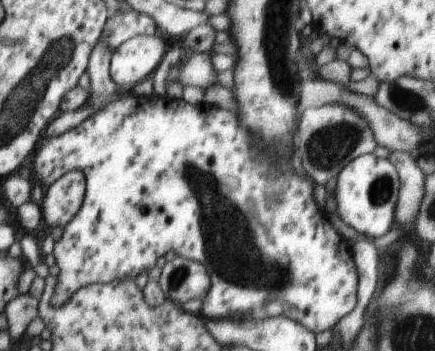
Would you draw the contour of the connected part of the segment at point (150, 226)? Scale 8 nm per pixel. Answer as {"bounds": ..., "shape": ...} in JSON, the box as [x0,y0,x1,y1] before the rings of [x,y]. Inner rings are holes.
{"bounds":[33,94,358,334],"shape":[[[126,94],[116,102],[110,102],[104,110],[96,111],[94,116],[84,120],[80,126],[64,132],[62,136],[52,136],[42,141],[41,147],[34,154],[33,183],[37,181],[46,190],[53,182],[66,176],[73,170],[86,170],[87,190],[85,194],[84,209],[74,216],[74,220],[66,226],[60,239],[54,244],[54,256],[59,267],[58,288],[54,294],[54,303],[58,307],[73,304],[80,294],[80,290],[93,284],[110,284],[114,280],[135,280],[142,272],[148,272],[160,256],[172,250],[175,256],[188,260],[198,261],[208,274],[210,286],[201,298],[199,314],[203,318],[215,320],[252,318],[264,320],[274,316],[284,316],[299,322],[309,331],[318,334],[320,330],[330,330],[340,318],[344,318],[356,304],[356,290],[358,284],[354,263],[350,258],[350,247],[346,239],[330,226],[328,218],[320,212],[318,204],[312,198],[315,182],[308,175],[298,176],[292,169],[289,159],[278,158],[274,160],[270,152],[262,156],[260,142],[238,124],[238,116],[234,111],[216,108],[206,103],[190,104],[181,98],[168,99],[166,96]]]}

